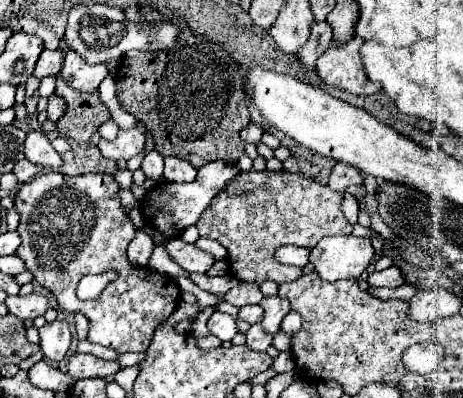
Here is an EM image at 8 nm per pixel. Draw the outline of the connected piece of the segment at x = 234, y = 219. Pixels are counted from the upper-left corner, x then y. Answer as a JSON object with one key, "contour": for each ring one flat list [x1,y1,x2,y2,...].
{"contour":[[252,169,248,173,236,175,236,179,232,179,232,183,228,183,228,187,220,195,216,195,216,199,212,199,212,203,204,209,204,213,196,221,196,227,202,237,216,239,220,245,224,245,228,249,230,273,236,279,256,281,256,283,264,283,266,279,272,279,280,285,280,283,296,281,304,273,300,267,278,263,274,257,278,247,288,245,288,243,298,245,298,247,314,247,324,237,352,233,352,225,348,223,348,219,342,213,342,199,344,199,344,193,332,191,330,187,312,179,310,175,288,173,288,171,268,171,268,169,254,171]]}

